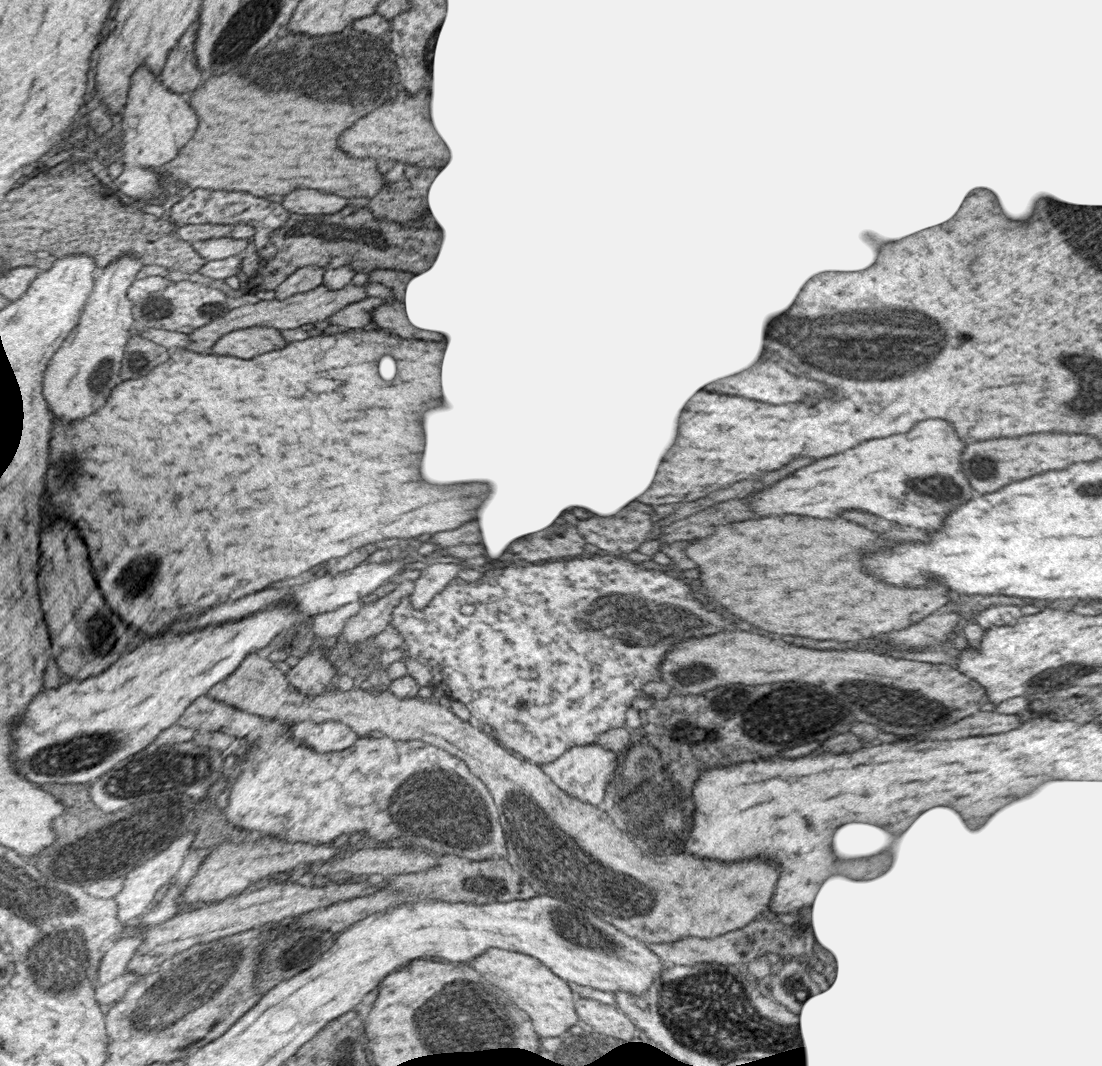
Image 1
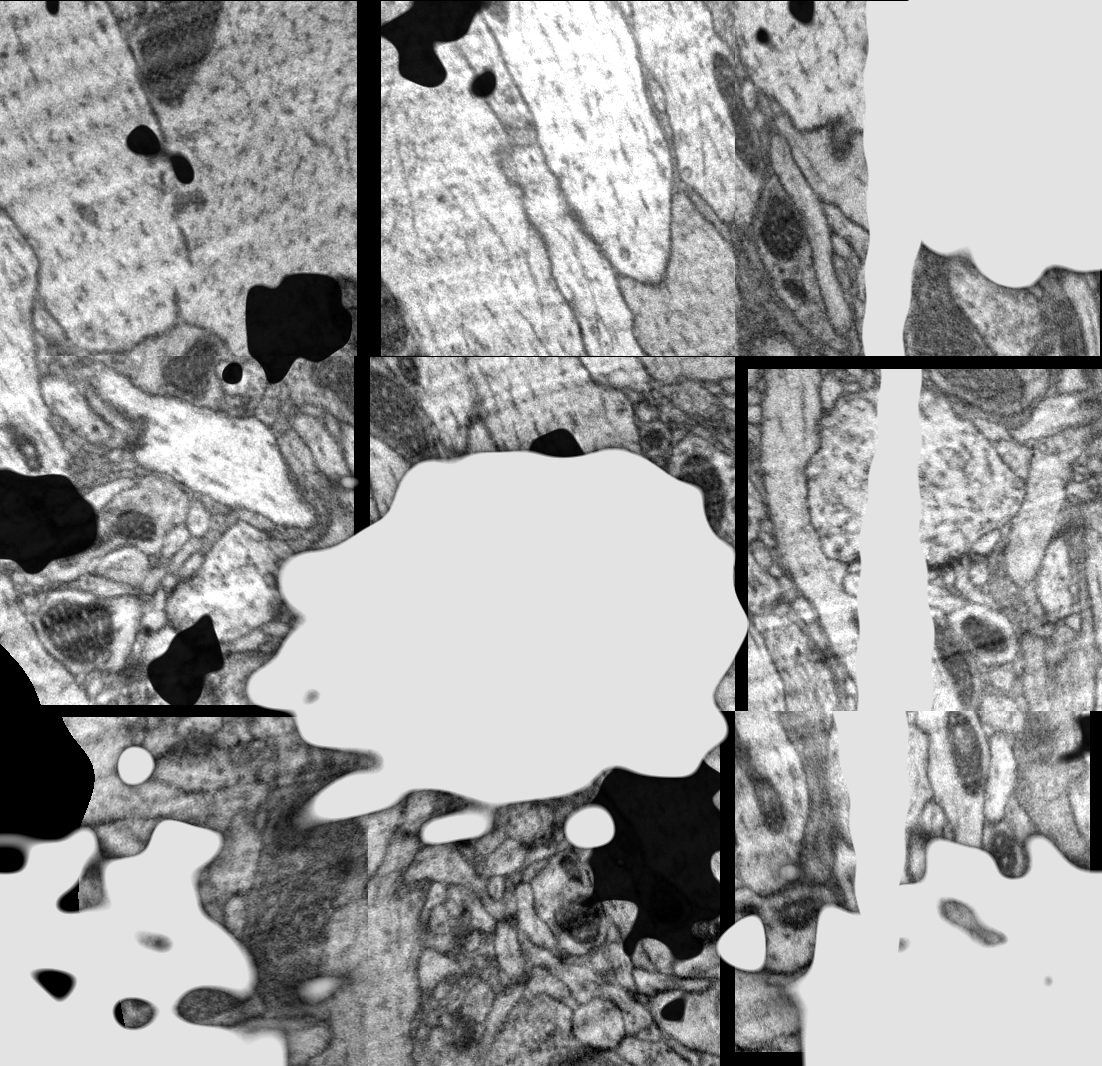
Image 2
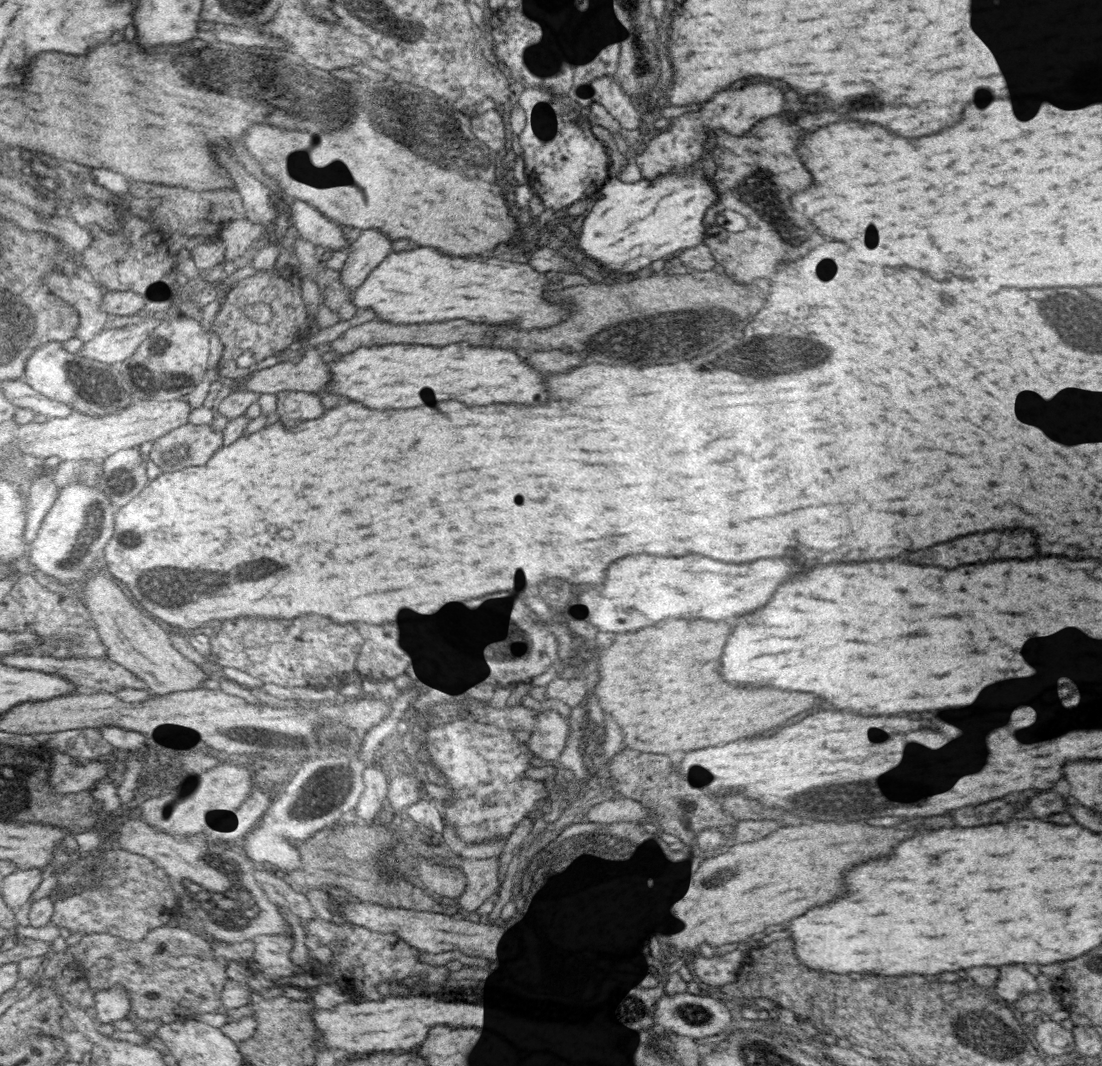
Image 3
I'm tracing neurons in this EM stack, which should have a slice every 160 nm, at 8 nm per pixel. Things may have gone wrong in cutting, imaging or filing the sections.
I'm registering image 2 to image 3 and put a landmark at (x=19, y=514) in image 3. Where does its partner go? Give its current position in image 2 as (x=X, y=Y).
(x=753, y=989)

